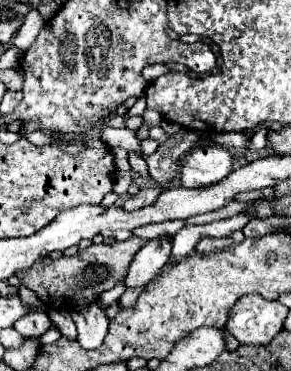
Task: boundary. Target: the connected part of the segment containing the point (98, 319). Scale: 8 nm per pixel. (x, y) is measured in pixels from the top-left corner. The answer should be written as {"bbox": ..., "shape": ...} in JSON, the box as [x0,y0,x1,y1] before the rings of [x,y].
{"bbox":[72,302,108,350],"shape":[[[98,302],[78,306],[72,314],[78,332],[77,341],[86,350],[100,347],[108,332],[108,318]]]}

